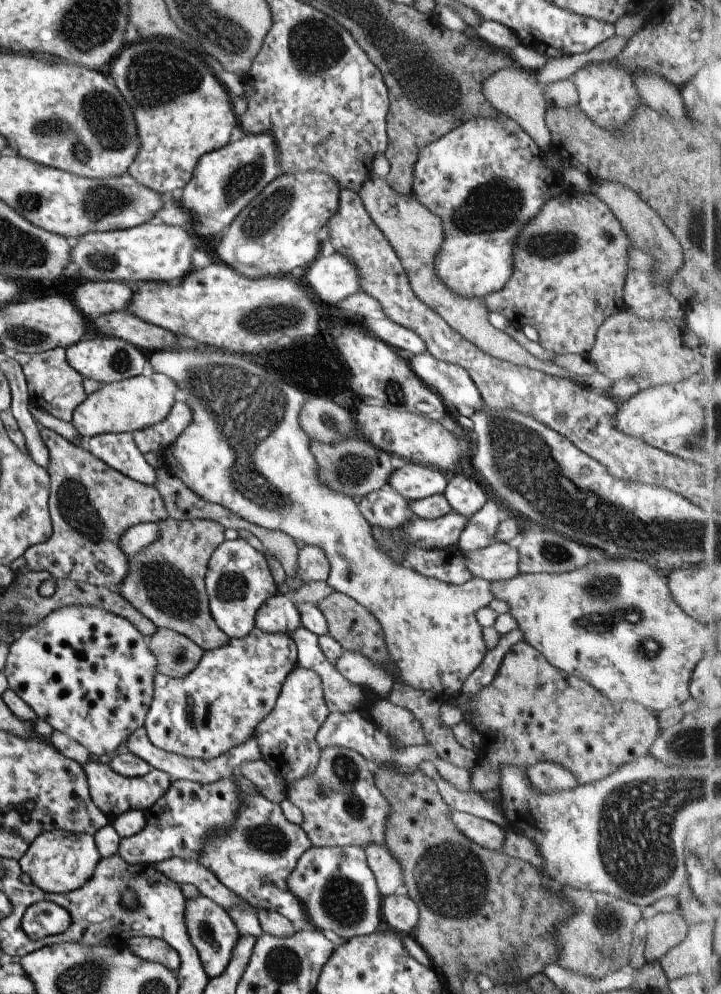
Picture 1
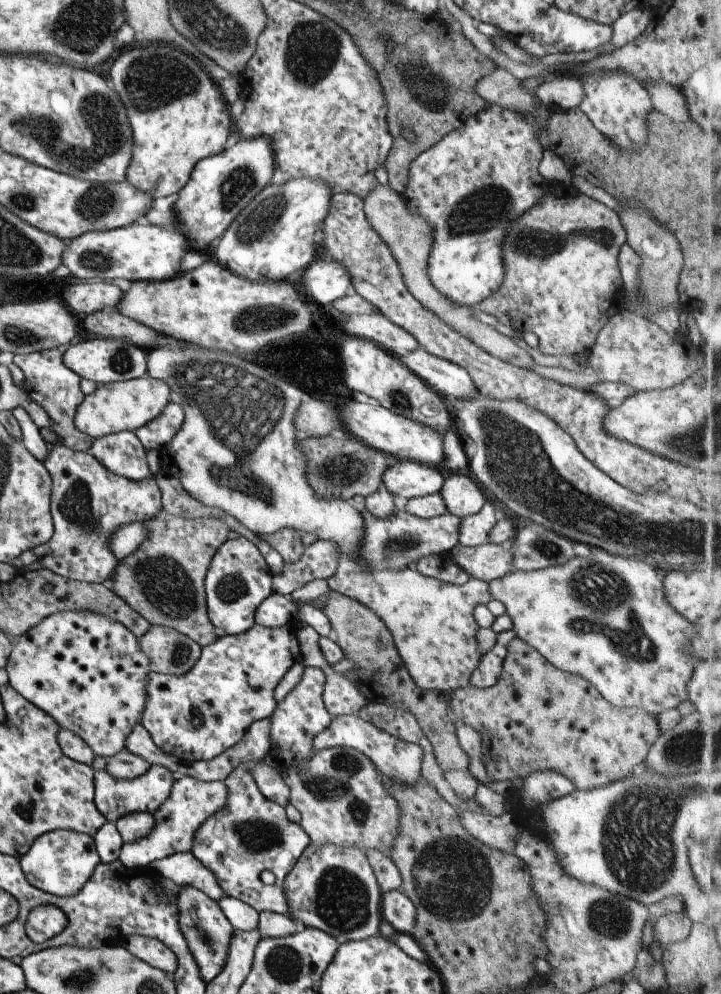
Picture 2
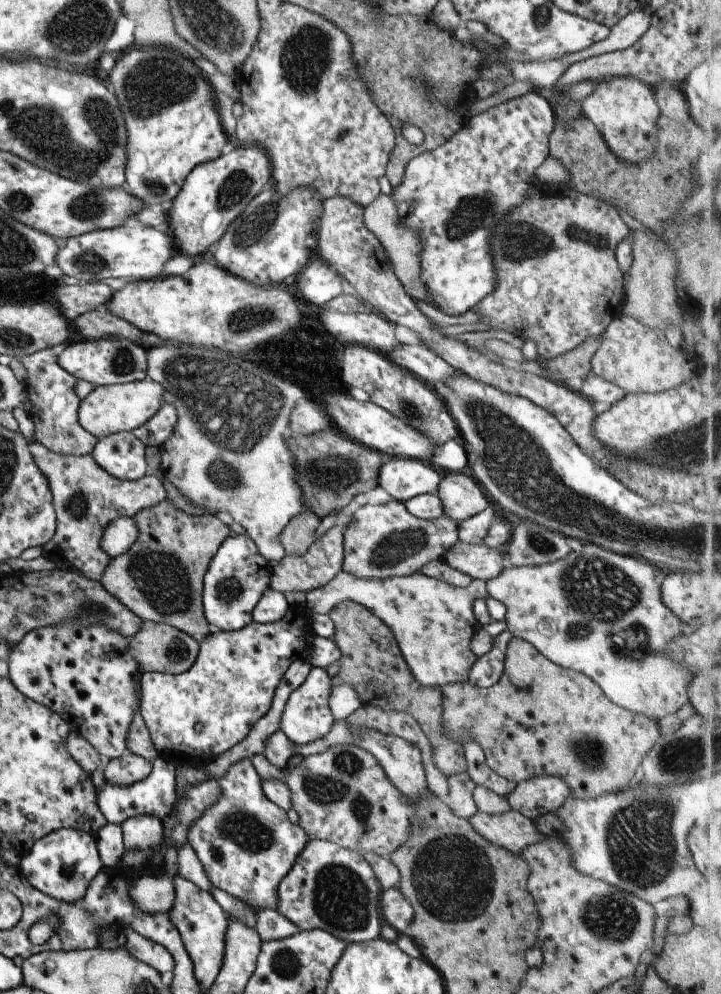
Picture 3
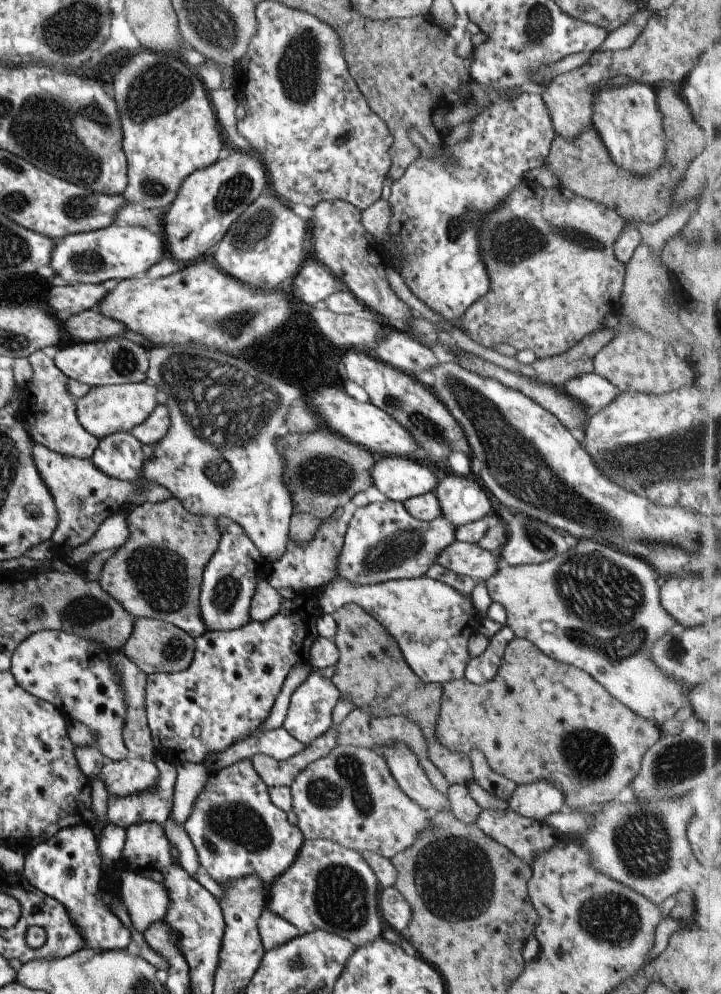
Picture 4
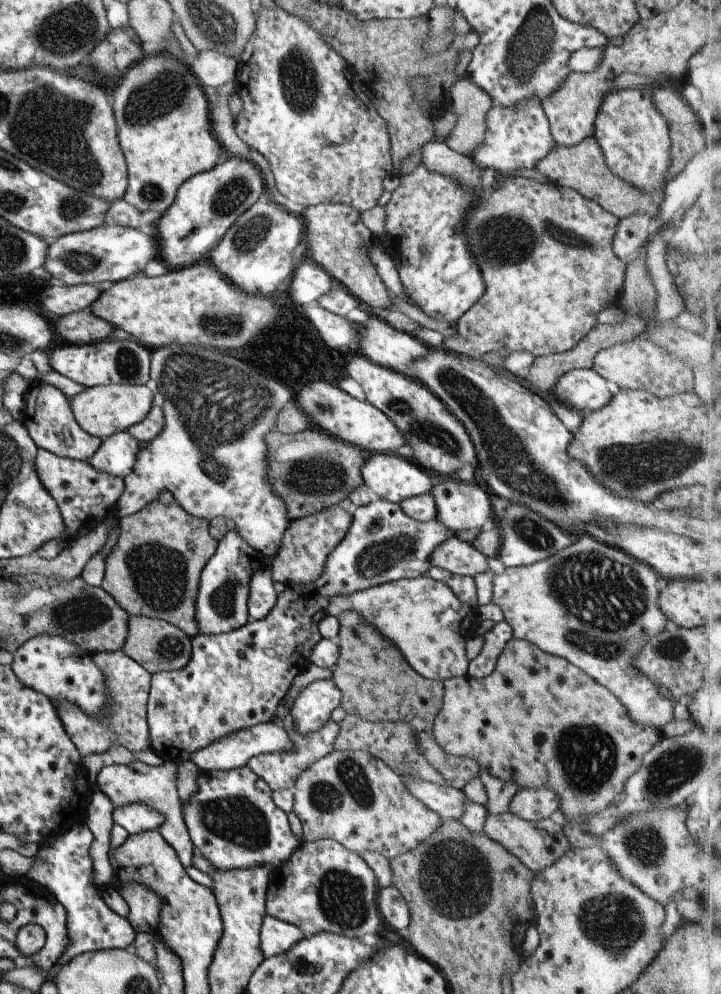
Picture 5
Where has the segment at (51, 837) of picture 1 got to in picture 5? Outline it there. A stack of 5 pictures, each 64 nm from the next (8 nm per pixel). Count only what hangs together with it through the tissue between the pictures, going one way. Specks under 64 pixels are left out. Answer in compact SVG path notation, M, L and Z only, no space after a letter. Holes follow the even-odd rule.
M85 822L68 826L65 832L55 837L50 843L38 846L32 858L31 867L24 874L42 887L48 895L53 896L66 911L70 944L55 966L49 970L49 978L56 973L59 965L67 963L72 957L82 952L125 949L134 942L135 931L128 921L111 912L98 893L101 892L101 888L98 888L94 882L94 871L90 858L92 841L91 832Z

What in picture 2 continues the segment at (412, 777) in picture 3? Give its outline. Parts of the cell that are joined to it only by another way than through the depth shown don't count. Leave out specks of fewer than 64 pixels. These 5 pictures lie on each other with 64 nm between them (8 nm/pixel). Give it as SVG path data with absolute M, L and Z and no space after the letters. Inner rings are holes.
M356 714L331 718L330 724L314 737L314 751L330 747L348 747L361 752L374 765L374 768L380 775L384 775L389 779L405 783L406 785L414 785L421 777L420 764L422 763L424 753L414 743L398 740L378 730L369 722L365 722L365 720L362 720Z

